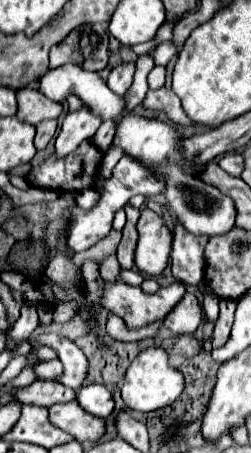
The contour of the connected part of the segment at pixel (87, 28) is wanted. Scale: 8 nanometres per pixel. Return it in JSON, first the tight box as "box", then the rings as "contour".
{"box":[51,24,109,72],"contour":[[[85,24],[77,30],[73,30],[61,44],[51,48],[51,68],[55,66],[63,66],[63,64],[77,64],[83,70],[93,70],[93,72],[101,72],[107,62],[109,62],[109,36],[107,36],[107,28],[103,24]]]}

